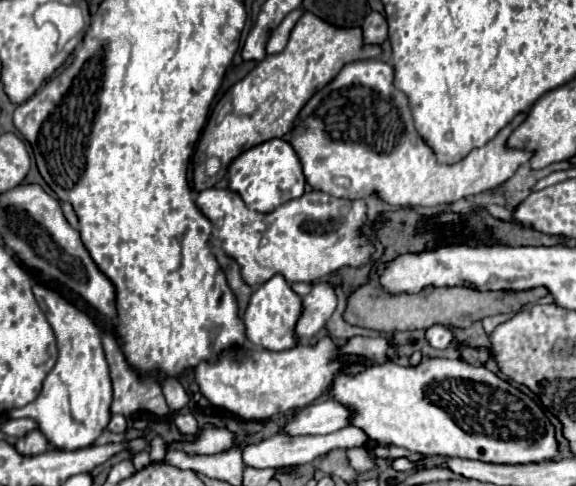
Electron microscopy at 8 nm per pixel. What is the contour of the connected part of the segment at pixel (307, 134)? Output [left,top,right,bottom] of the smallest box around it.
[290,59,532,207]

